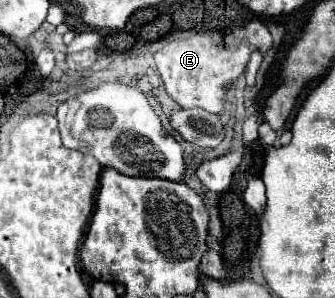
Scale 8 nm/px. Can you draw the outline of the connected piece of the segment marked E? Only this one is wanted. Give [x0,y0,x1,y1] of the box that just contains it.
[155,19,271,113]

